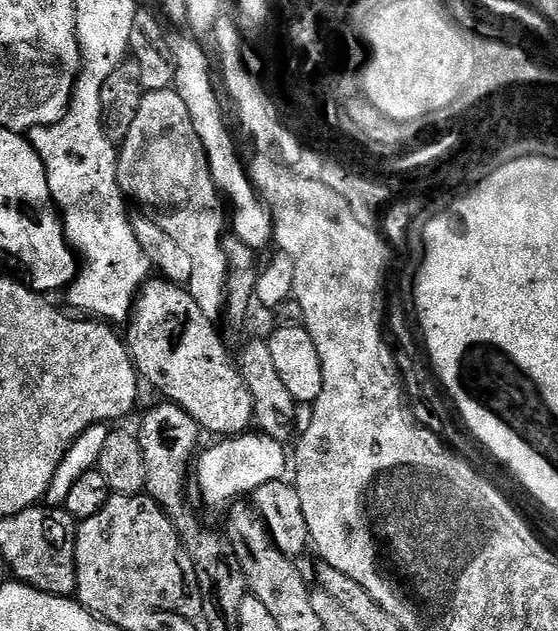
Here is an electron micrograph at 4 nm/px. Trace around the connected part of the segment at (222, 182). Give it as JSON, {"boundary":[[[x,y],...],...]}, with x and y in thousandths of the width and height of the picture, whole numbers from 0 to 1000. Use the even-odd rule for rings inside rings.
{"boundary":[[[312,54],[319,55],[306,59],[305,74],[301,73],[314,106],[310,136],[330,160],[330,166],[337,166],[337,179],[344,179],[344,198],[351,198],[351,217],[358,217],[369,238],[380,287],[392,311],[409,323],[409,353],[414,361],[419,358],[418,377],[437,382],[437,388],[444,388],[457,401],[468,399],[468,391],[486,390],[491,347],[462,301],[448,292],[443,260],[437,252],[434,258],[425,236],[419,235],[419,220],[405,203],[403,185],[398,184],[398,163],[384,146],[382,128],[376,127],[376,94],[369,89],[367,78],[351,63],[339,62],[348,60],[339,54]]]}

